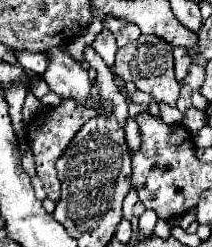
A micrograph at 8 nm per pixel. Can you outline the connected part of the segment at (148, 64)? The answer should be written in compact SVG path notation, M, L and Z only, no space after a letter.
M142 34L138 40L118 48L114 74L120 76L124 82L134 82L138 90L150 94L156 102L166 102L168 106L176 106L180 94L180 82L174 78L174 54L172 46L154 34Z

